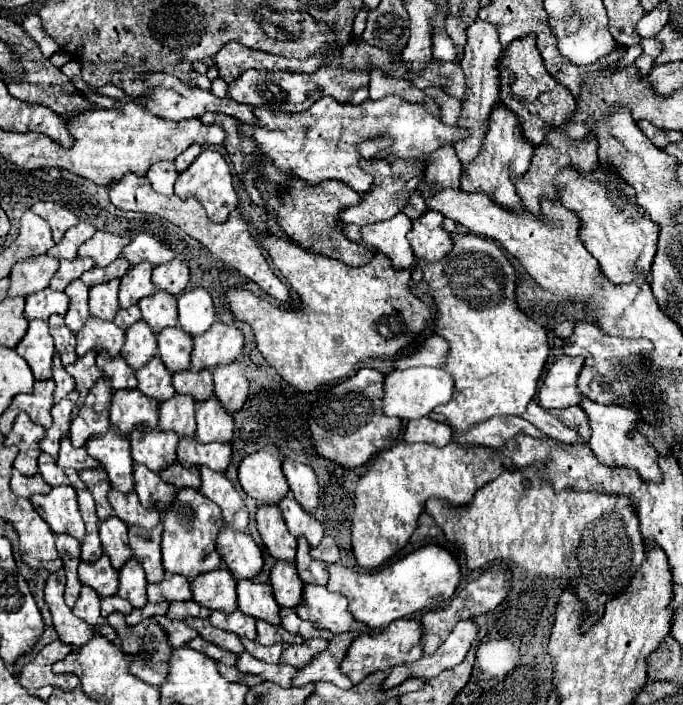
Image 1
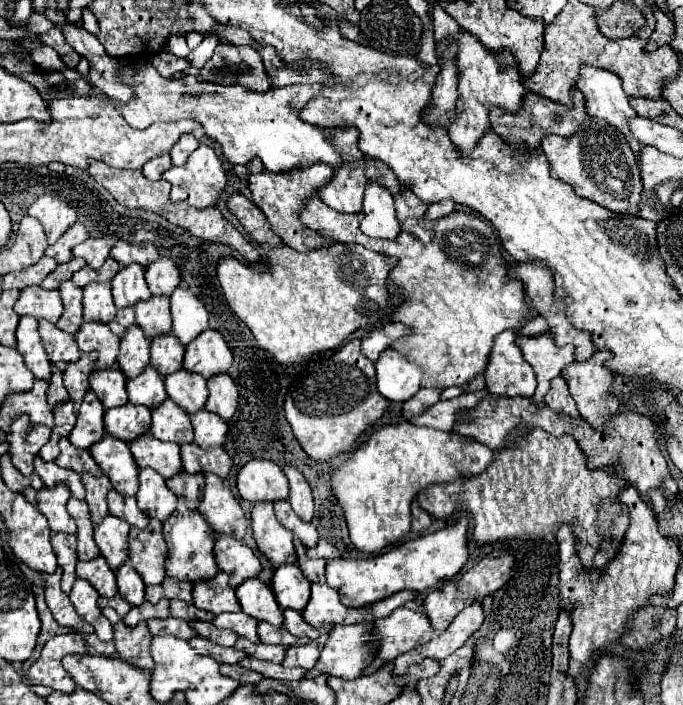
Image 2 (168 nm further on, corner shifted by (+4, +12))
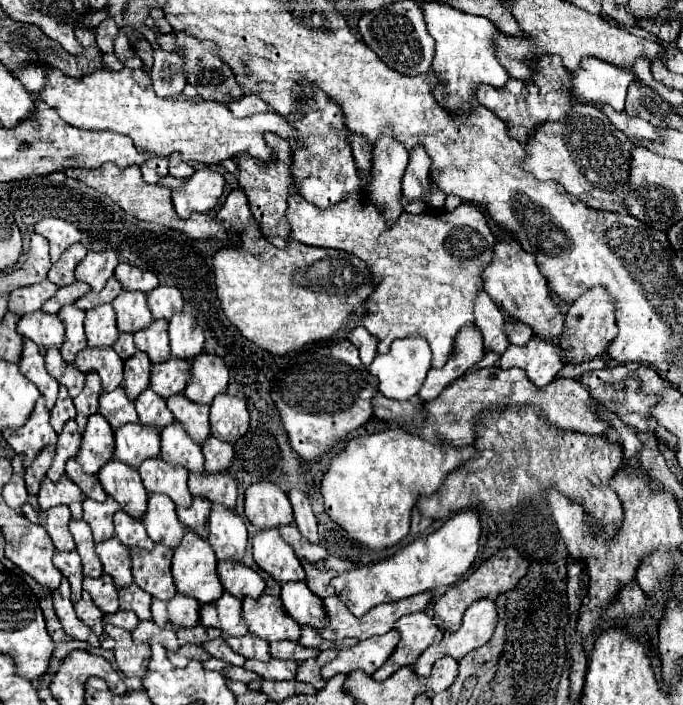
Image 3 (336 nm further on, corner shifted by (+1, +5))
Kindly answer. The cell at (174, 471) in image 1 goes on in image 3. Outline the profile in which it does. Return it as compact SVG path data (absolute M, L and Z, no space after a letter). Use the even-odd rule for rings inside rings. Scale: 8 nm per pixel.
M193 497L193 503L189 507L177 507L179 521L185 527L191 527L195 533L199 533L203 539L207 539L207 515L211 511L211 501L205 497Z

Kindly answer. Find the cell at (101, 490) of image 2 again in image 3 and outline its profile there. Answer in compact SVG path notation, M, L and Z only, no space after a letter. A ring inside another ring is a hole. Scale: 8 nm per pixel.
M107 495L103 503L97 503L93 499L83 501L83 519L91 525L95 543L109 539L113 535L113 513L119 509L119 503Z

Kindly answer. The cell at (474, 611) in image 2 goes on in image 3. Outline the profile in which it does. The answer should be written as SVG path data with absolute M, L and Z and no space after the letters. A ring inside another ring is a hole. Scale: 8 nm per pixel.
M489 599L475 601L463 615L463 625L451 637L445 637L441 643L431 645L423 651L423 655L411 665L413 673L419 677L431 675L431 667L439 657L451 655L453 659L463 659L469 651L485 645L495 629L497 609Z

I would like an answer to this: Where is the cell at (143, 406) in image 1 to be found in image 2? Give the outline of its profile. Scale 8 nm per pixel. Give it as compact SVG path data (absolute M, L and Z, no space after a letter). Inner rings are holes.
M134 404L108 408L104 414L104 426L106 432L118 440L136 440L136 436L150 432L150 410Z

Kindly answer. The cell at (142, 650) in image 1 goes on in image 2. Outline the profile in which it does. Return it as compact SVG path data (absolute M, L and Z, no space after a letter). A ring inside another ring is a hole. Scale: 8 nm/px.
M104 608L102 614L110 620L110 624L114 628L114 644L116 644L118 656L124 662L132 662L132 666L150 672L154 668L152 656L148 652L152 634L148 632L146 622L140 622L136 628L130 628L122 622L122 618L116 614L116 610Z

